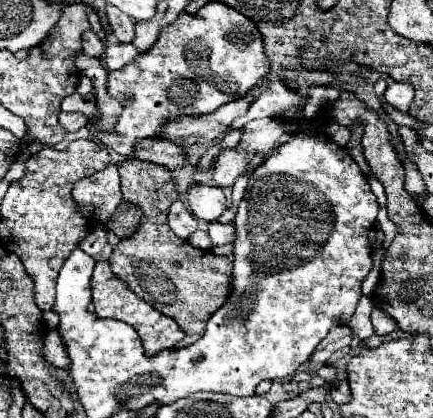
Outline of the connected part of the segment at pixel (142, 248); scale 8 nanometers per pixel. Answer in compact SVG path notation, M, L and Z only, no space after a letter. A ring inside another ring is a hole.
M150 137L134 145L134 157L136 159L118 163L120 189L124 201L140 207L144 215L136 233L122 239L114 247L110 255L110 269L116 277L126 281L140 299L158 309L162 315L174 319L188 335L200 335L206 329L206 321L226 303L232 293L230 275L234 257L216 257L212 251L196 249L188 245L188 241L176 237L168 227L168 209L179 196L176 184L170 181L168 169L178 169L186 163L182 147ZM144 161L156 165L148 165Z

